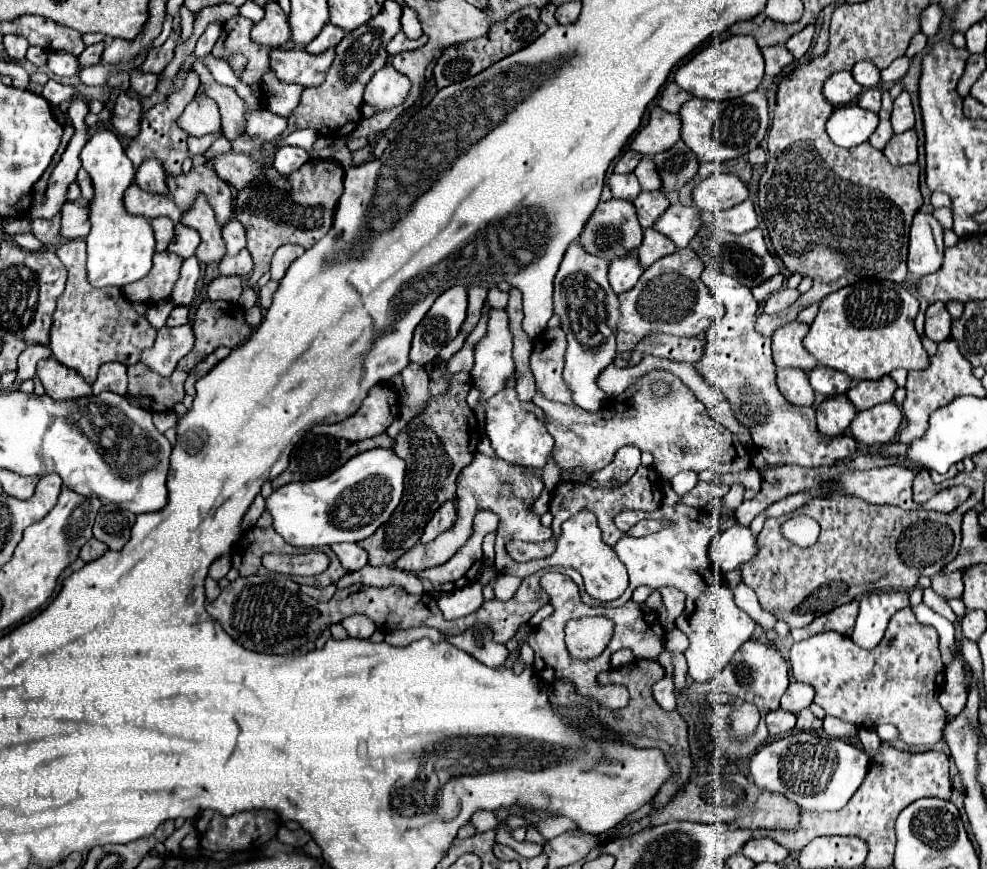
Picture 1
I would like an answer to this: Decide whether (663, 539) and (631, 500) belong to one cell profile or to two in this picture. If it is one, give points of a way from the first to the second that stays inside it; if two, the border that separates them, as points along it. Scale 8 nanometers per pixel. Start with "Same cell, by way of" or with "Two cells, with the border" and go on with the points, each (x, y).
Two cells, with the border (645, 520), (640, 520), (640, 522), (634, 524), (628, 532), (620, 530), (614, 522), (615, 515), (624, 510), (654, 512), (654, 510), (663, 505)

